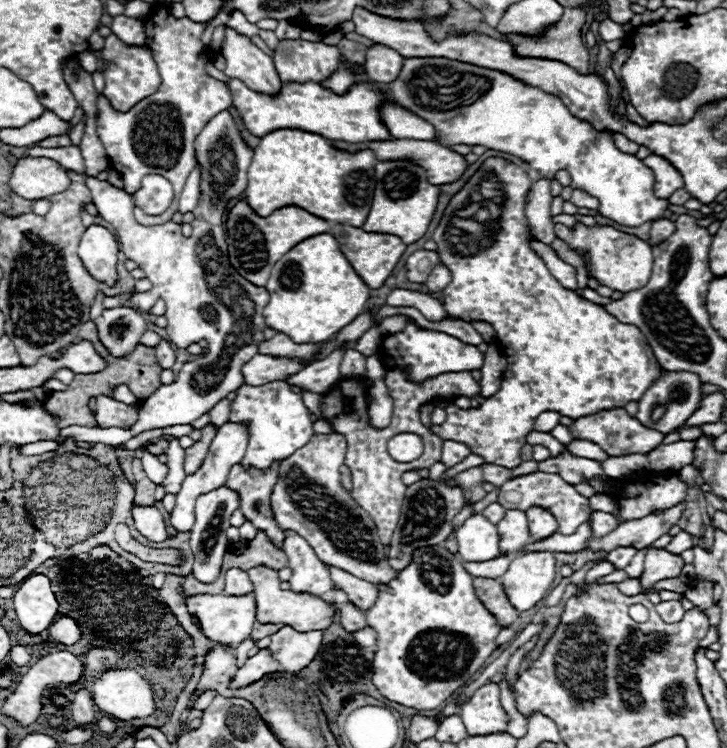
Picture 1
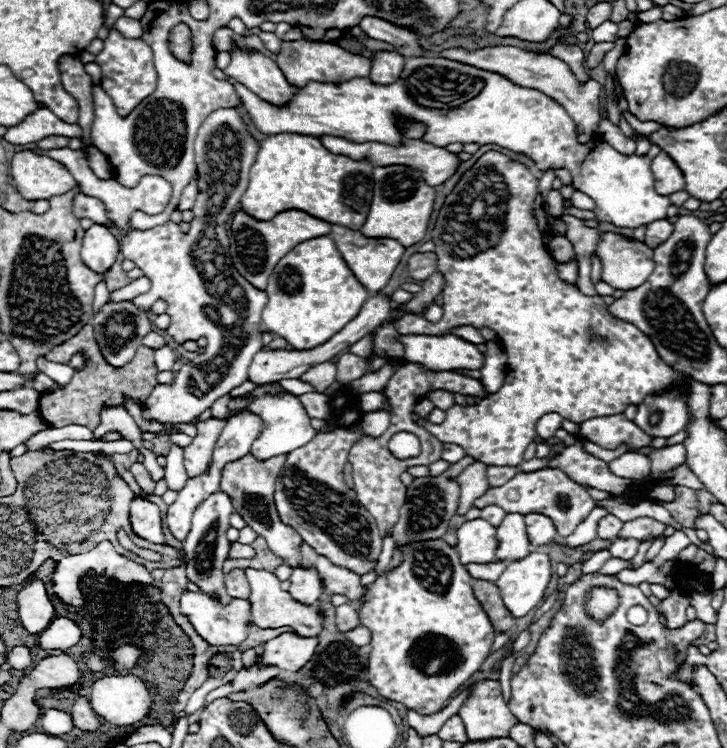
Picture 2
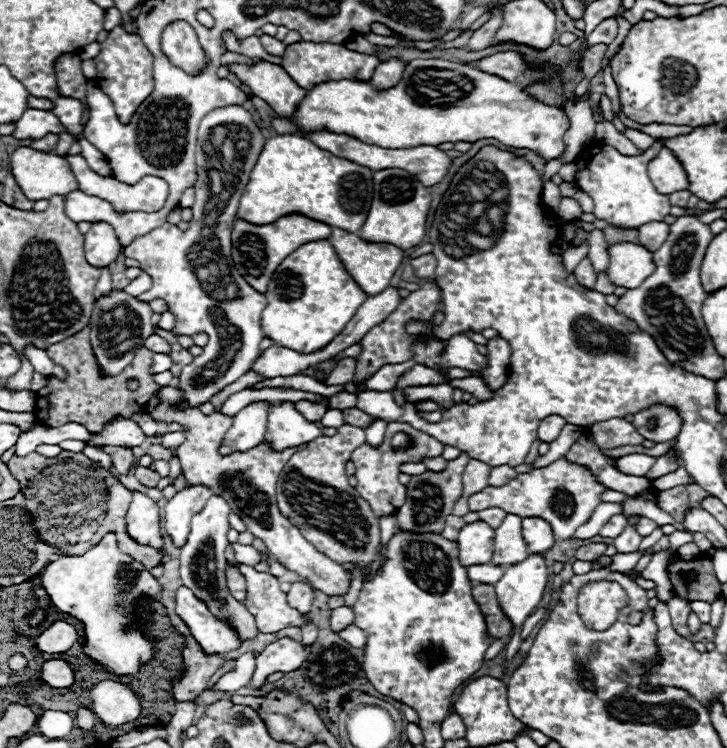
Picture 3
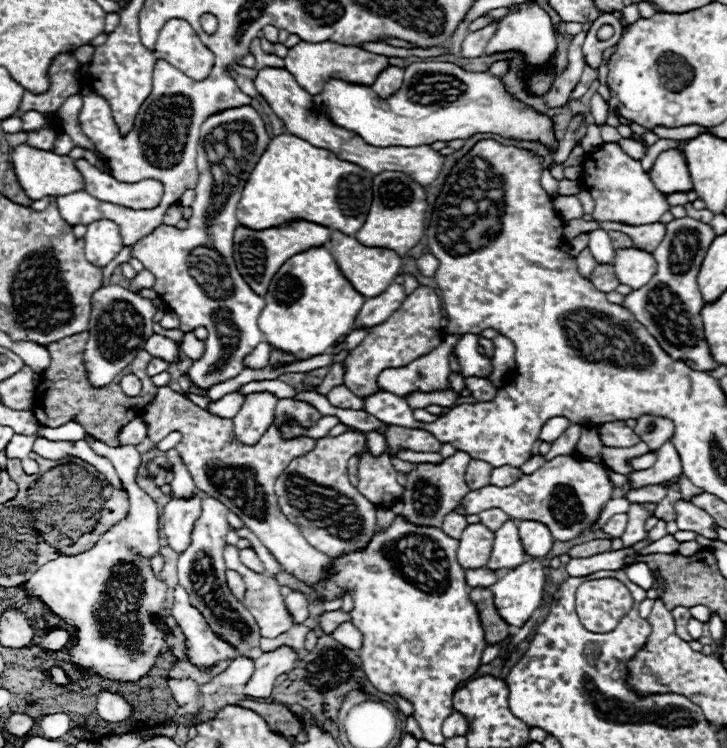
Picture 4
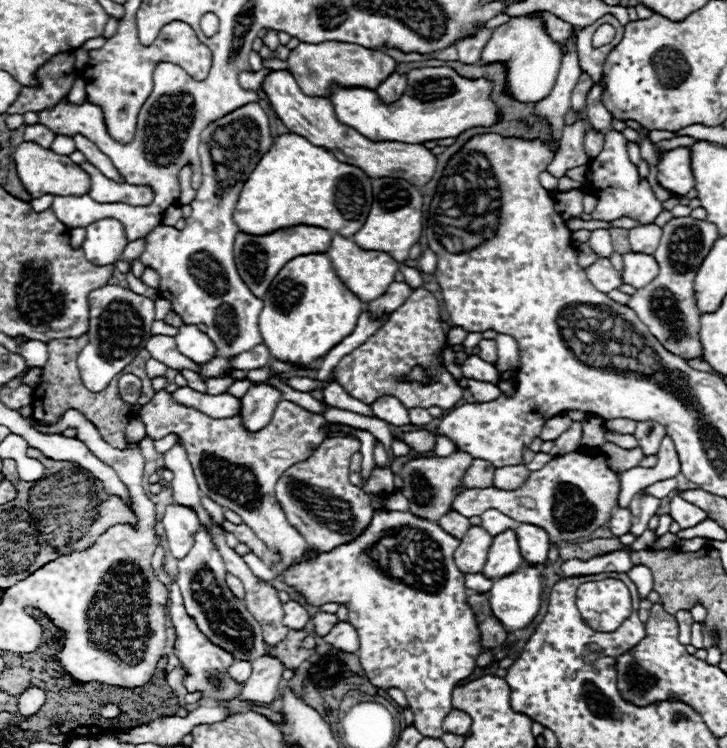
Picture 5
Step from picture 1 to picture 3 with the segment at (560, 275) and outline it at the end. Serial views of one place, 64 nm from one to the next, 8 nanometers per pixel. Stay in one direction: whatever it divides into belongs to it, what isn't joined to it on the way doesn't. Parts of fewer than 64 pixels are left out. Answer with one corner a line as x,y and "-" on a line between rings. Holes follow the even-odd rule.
570,244
564,252
564,260
566,260
566,268
570,272
574,272
574,268
578,266
578,262
588,254
588,244
582,244
582,246
574,246

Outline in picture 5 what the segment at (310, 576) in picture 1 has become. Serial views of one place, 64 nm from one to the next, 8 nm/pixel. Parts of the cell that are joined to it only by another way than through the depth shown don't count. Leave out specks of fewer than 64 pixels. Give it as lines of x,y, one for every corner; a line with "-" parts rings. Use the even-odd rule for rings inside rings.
296,600
284,604
284,626
288,626
290,630
302,630
308,624
308,620
310,616
302,604
298,604

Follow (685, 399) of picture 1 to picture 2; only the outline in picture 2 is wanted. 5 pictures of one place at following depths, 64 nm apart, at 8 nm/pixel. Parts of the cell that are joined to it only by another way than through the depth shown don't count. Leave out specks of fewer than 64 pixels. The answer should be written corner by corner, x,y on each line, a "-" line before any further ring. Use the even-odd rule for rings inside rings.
680,392
646,398
644,406
638,406
634,424
654,438
670,438
686,428
688,412

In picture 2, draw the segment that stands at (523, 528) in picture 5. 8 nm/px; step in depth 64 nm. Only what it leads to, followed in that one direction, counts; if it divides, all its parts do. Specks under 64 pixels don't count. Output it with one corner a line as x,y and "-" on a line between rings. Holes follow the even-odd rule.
526,514
524,522
526,522
526,532
528,532
528,538
530,538
530,544
534,548
548,546
558,536
550,518
546,518
542,514

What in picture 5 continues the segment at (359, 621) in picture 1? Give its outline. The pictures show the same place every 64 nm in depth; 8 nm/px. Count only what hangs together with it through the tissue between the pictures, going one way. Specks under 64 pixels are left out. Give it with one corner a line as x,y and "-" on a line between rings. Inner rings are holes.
316,612
316,614
312,616
312,622
314,622
314,632
316,632
316,636
326,636
326,634
332,630
332,626
338,622
338,618
336,618
336,614

